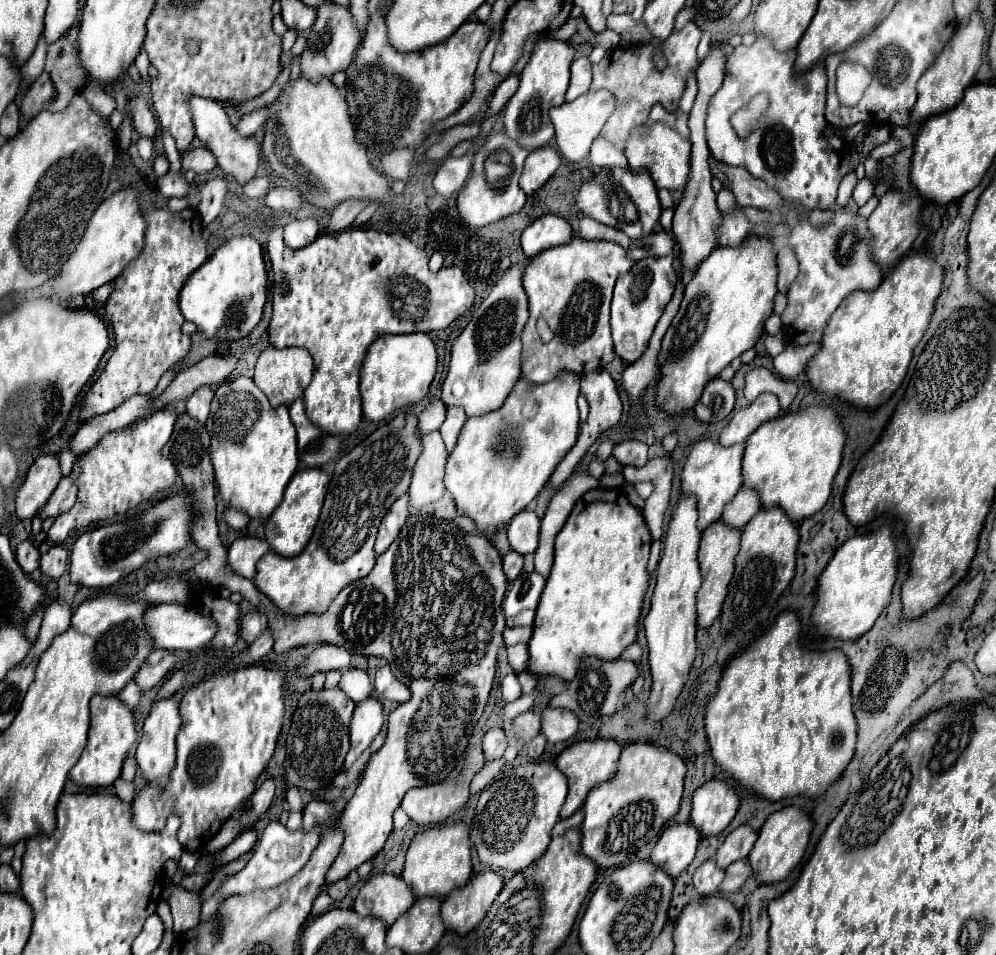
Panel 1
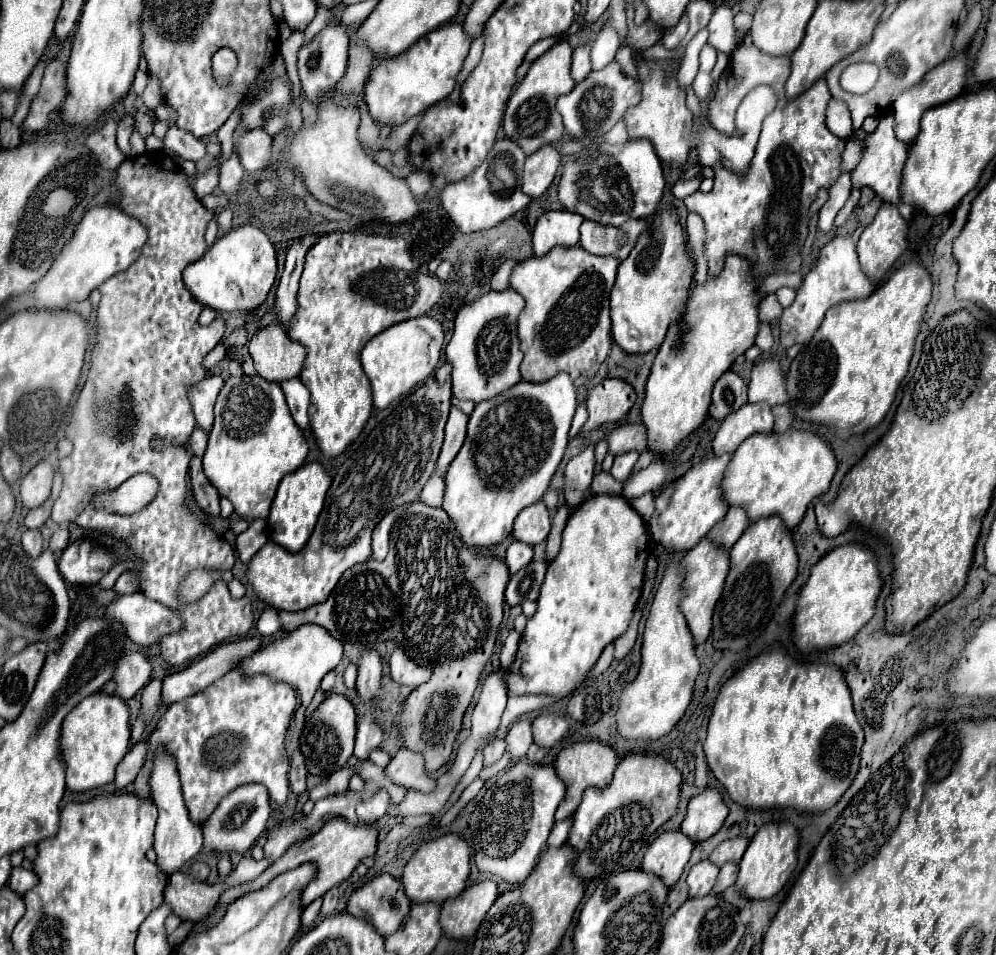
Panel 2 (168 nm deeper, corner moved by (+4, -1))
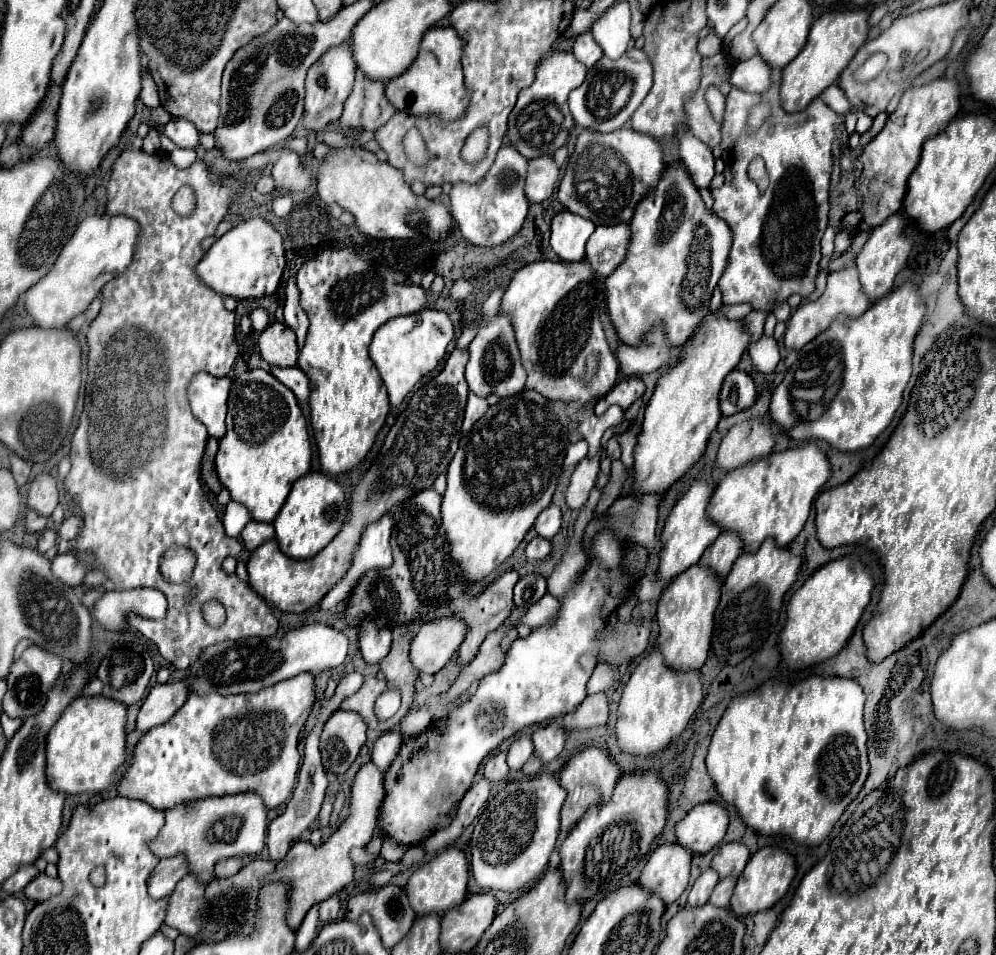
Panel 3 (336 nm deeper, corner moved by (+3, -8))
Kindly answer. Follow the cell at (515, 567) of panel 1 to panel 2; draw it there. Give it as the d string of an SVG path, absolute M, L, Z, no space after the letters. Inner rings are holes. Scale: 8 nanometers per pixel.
M515 540L515 542L509 546L509 550L507 550L505 562L507 562L507 566L509 566L509 572L515 574L515 572L519 572L523 566L527 566L527 564L531 562L531 558L533 558L533 546Z

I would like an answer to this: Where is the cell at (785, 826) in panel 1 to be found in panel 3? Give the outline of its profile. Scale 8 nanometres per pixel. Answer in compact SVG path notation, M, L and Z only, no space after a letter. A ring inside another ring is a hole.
M780 847L758 849L748 859L742 875L738 877L738 885L734 889L730 909L736 915L748 915L748 913L758 913L758 911L770 909L774 903L778 903L786 895L794 875L796 875L796 863L794 863L794 857L786 849L780 849Z

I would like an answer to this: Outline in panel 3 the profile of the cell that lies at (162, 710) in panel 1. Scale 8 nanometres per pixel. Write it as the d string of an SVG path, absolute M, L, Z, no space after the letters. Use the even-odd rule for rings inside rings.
M174 855L172 859L162 859L148 879L148 895L152 899L162 899L172 893L176 883L188 875L188 861L184 855Z

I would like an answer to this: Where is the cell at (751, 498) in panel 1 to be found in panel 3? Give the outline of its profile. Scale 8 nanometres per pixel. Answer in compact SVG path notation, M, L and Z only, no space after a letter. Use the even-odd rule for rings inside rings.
M722 531L722 535L704 551L700 563L714 569L720 577L726 577L740 553L742 539L734 531Z

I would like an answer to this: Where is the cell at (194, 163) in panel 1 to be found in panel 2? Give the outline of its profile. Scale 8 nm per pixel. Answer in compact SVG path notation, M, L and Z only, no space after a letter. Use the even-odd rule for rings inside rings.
M177 126L169 128L167 130L167 136L165 136L165 148L183 156L185 160L201 160L205 156L205 144L203 140L195 138L191 132L187 130L181 130Z

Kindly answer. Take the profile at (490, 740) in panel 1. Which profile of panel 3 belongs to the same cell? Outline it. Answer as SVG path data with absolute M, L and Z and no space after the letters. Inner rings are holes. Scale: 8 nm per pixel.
M504 751L492 755L492 757L488 759L488 763L484 765L484 775L486 775L492 783L504 779L506 773L508 773L508 765L506 765L506 753L504 753Z

